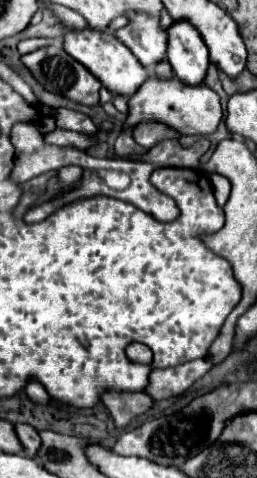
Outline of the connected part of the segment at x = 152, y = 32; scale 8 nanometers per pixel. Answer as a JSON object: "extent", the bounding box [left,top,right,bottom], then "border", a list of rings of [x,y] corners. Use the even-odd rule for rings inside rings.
{"extent":[116,16,168,68],"border":[[[128,16],[130,24],[116,30],[118,40],[130,48],[144,68],[150,68],[166,58],[168,36],[160,30],[160,20],[154,16]]]}

